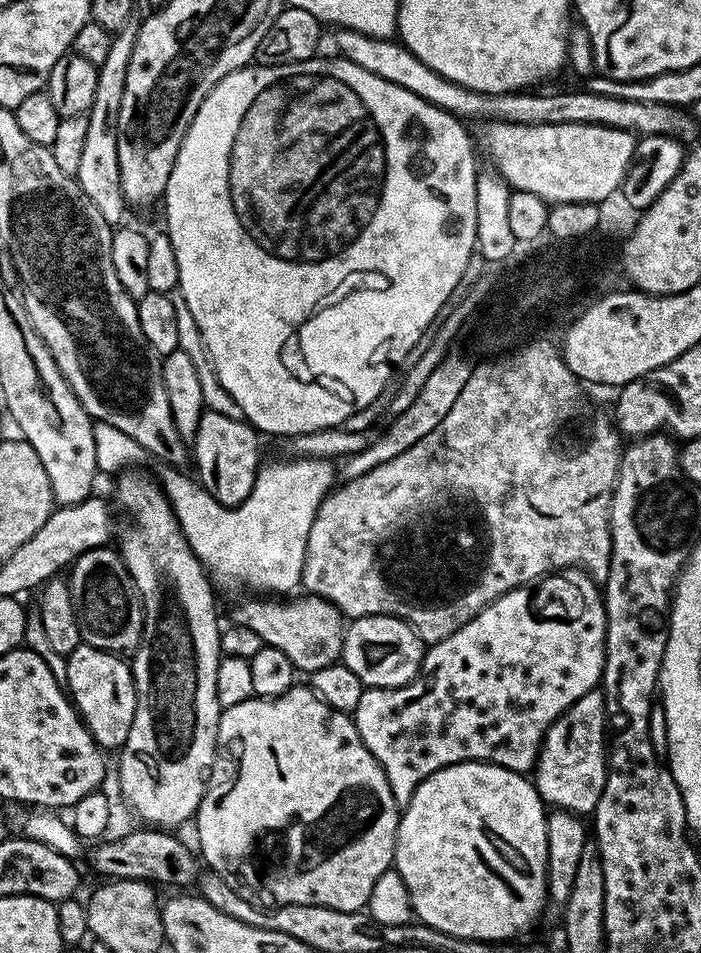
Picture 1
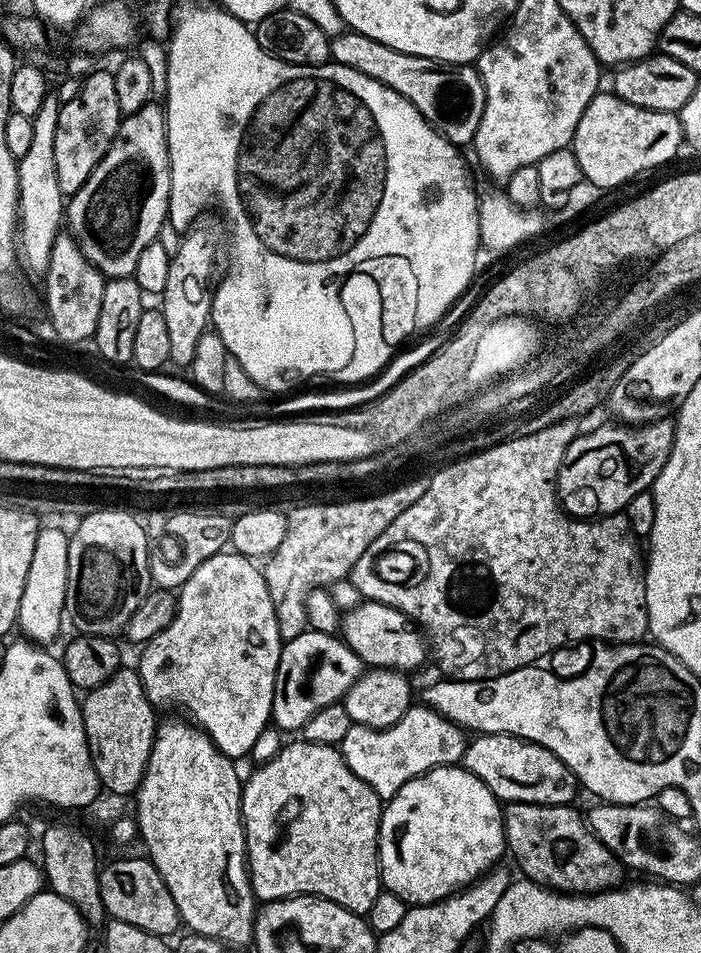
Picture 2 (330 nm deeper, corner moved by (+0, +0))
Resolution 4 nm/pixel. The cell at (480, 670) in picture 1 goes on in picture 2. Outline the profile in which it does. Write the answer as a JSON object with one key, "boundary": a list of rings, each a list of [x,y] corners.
{"boundary":[[[413,706],[389,728],[371,728],[353,723],[338,747],[346,766],[350,766],[362,782],[369,784],[381,801],[387,802],[398,794],[398,790],[402,790],[402,786],[406,786],[406,782],[430,769],[459,765],[464,759],[466,732],[430,707]]]}

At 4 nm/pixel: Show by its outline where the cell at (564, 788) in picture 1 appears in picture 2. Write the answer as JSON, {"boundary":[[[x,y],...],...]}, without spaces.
{"boundary":[[[493,732],[473,735],[464,749],[462,767],[486,782],[497,800],[509,804],[571,805],[578,789],[575,774],[565,766],[562,758],[534,742],[523,740],[521,736]]]}

